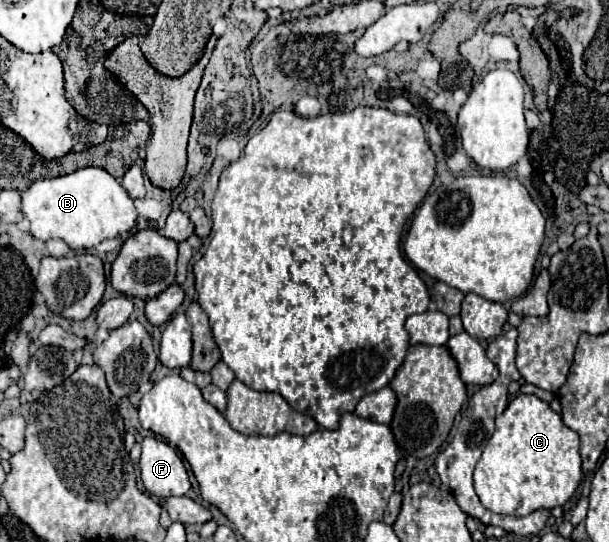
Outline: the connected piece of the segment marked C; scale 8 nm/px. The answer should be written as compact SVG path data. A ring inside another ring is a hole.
M519 393L495 421L495 433L475 467L475 491L489 511L523 517L537 509L565 505L581 477L579 435L561 421L549 403Z

